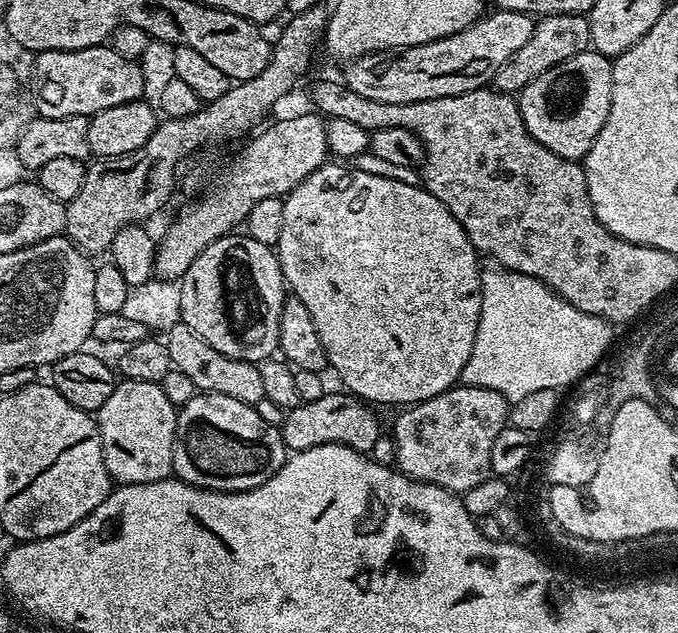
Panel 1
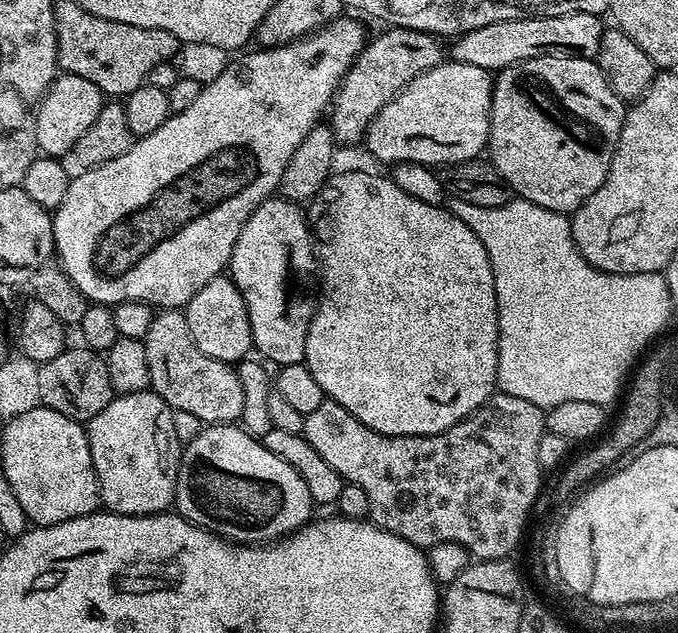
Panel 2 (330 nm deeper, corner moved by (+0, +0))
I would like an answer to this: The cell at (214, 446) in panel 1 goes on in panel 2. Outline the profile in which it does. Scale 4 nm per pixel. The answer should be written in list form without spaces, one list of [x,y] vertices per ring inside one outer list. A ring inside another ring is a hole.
[[[235,423],[207,425],[194,442],[183,445],[174,508],[197,528],[205,528],[233,544],[253,546],[263,546],[281,536],[288,536],[303,528],[314,516],[314,501],[310,490],[306,490],[306,482],[302,482],[302,474],[298,474],[290,462],[282,462],[282,458],[270,454],[263,442]]]

